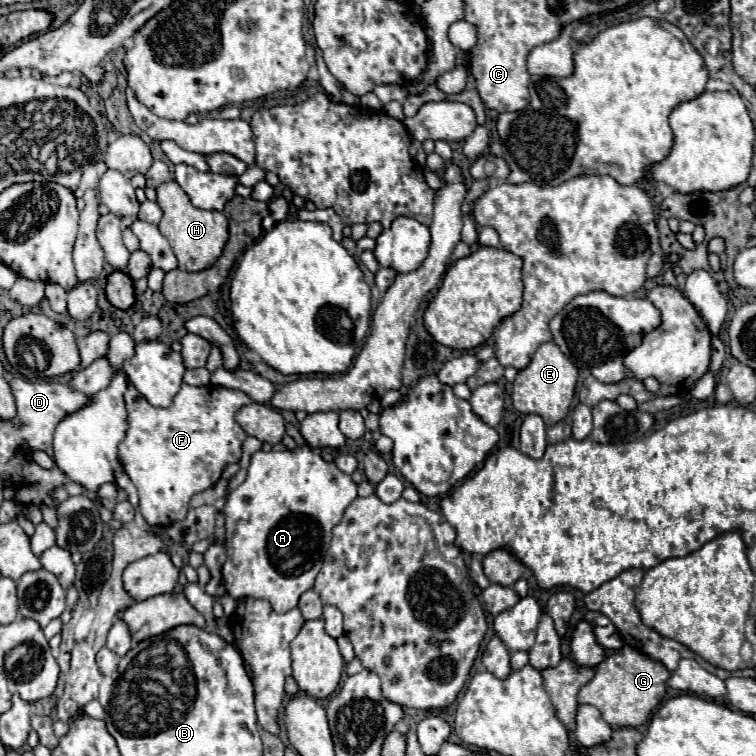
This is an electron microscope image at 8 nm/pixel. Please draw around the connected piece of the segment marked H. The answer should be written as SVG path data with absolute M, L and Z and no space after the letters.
M174 180L160 184L156 188L156 196L158 196L158 206L164 212L164 216L160 220L160 234L170 242L170 246L178 258L178 268L188 270L188 272L200 272L200 270L212 266L228 240L226 216L216 210L200 210L200 208L192 206L188 194Z

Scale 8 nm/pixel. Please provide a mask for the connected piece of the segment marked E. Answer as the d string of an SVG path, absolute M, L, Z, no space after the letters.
M546 342L538 346L532 356L532 362L518 372L512 390L512 402L518 412L524 414L538 414L546 424L556 424L564 420L572 406L574 388L578 380L578 368L560 352L554 342Z

